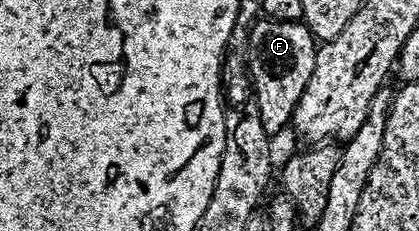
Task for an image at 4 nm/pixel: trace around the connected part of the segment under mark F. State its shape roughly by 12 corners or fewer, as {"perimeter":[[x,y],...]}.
{"perimeter":[[298,20],[248,29],[248,77],[269,134],[289,127],[317,47]]}

